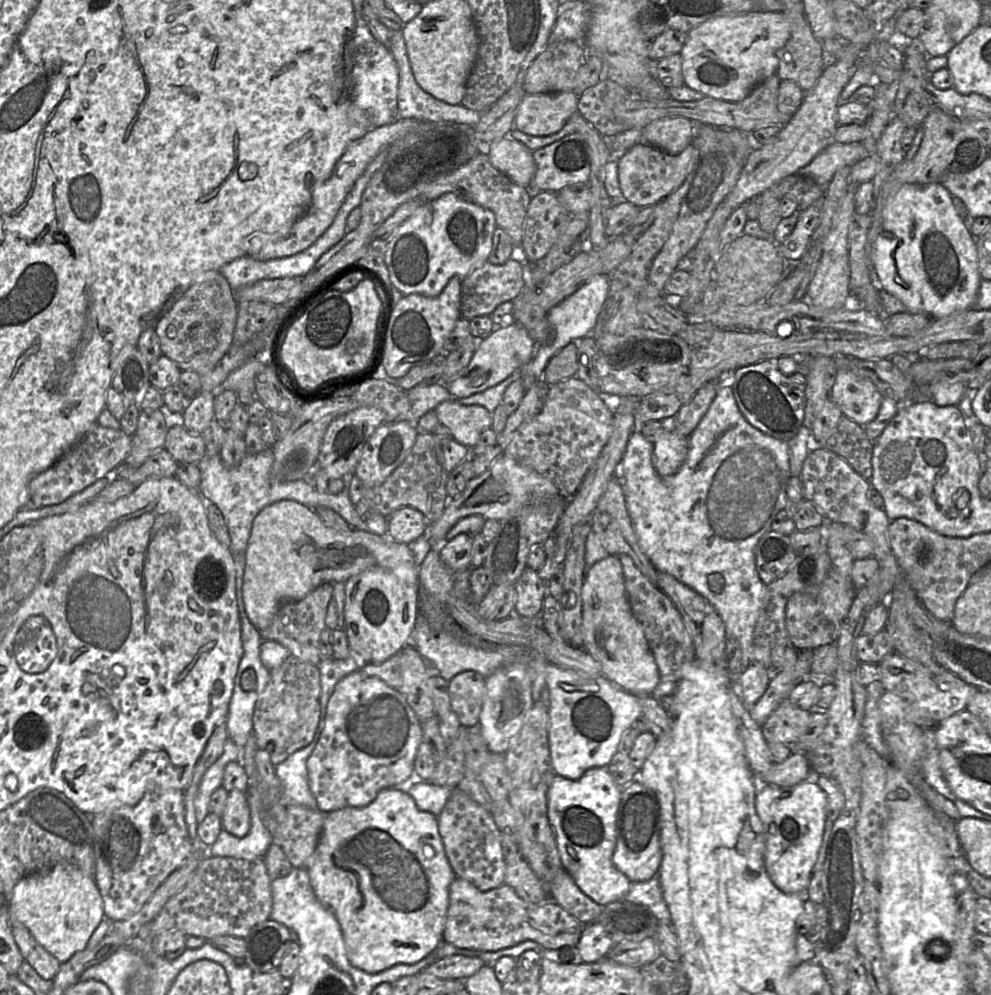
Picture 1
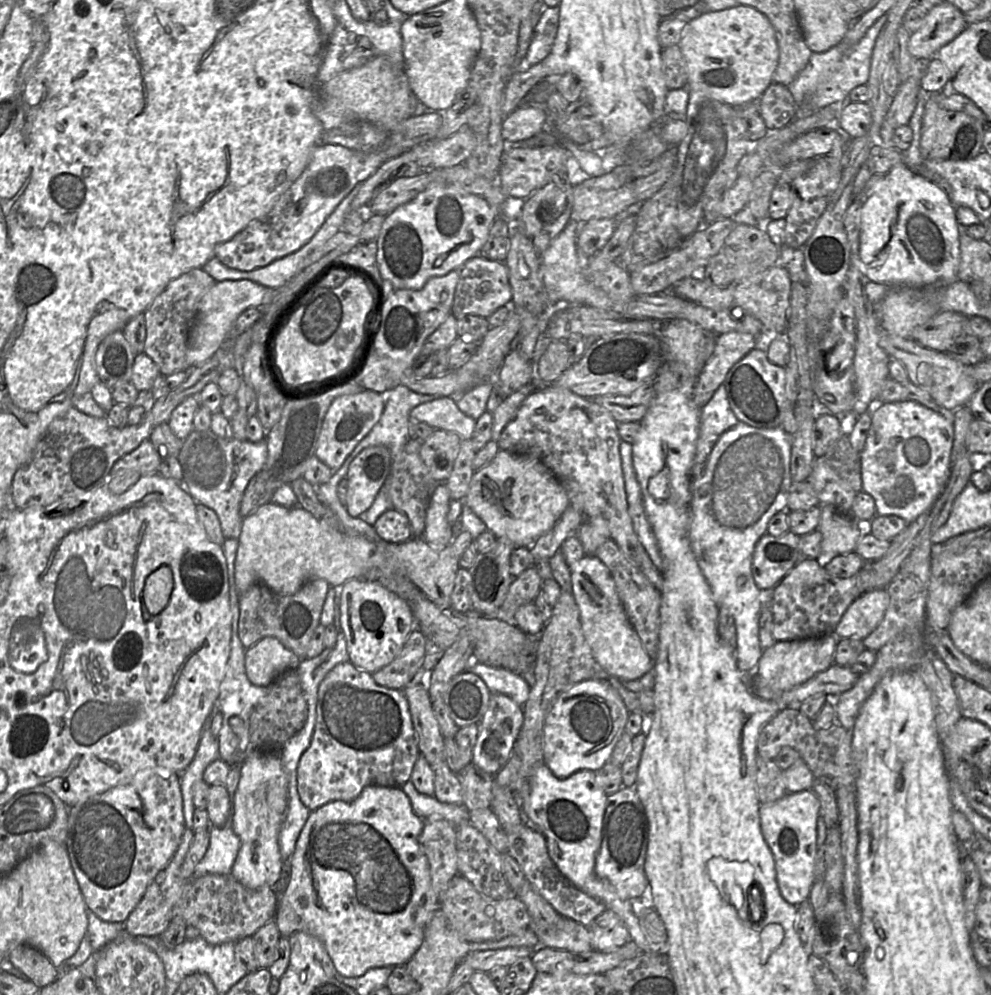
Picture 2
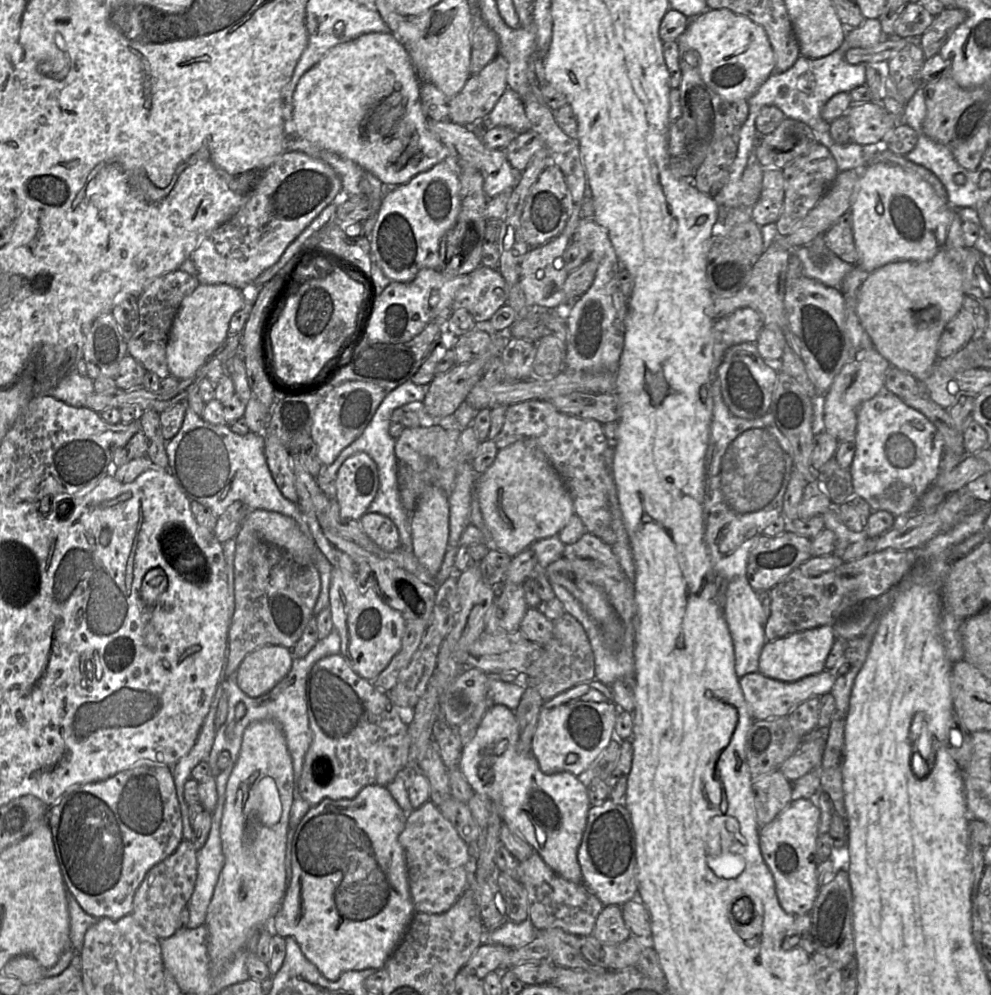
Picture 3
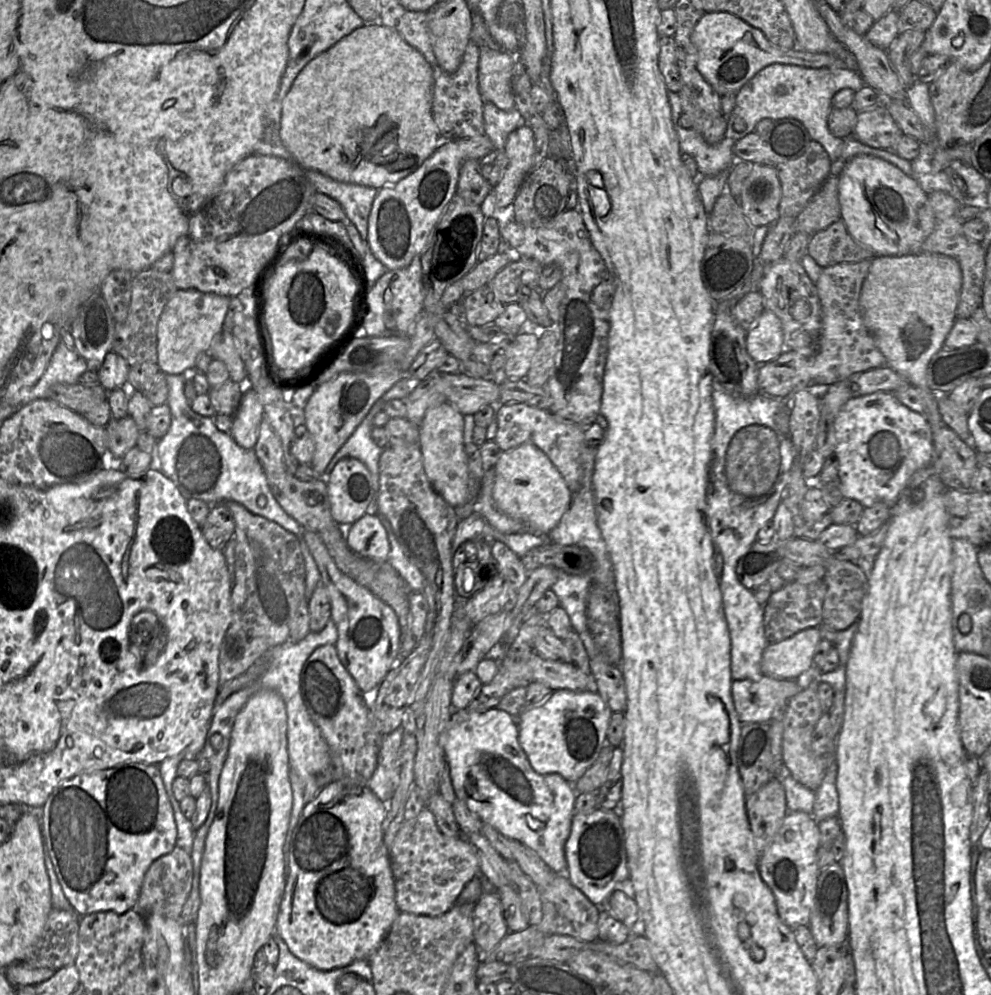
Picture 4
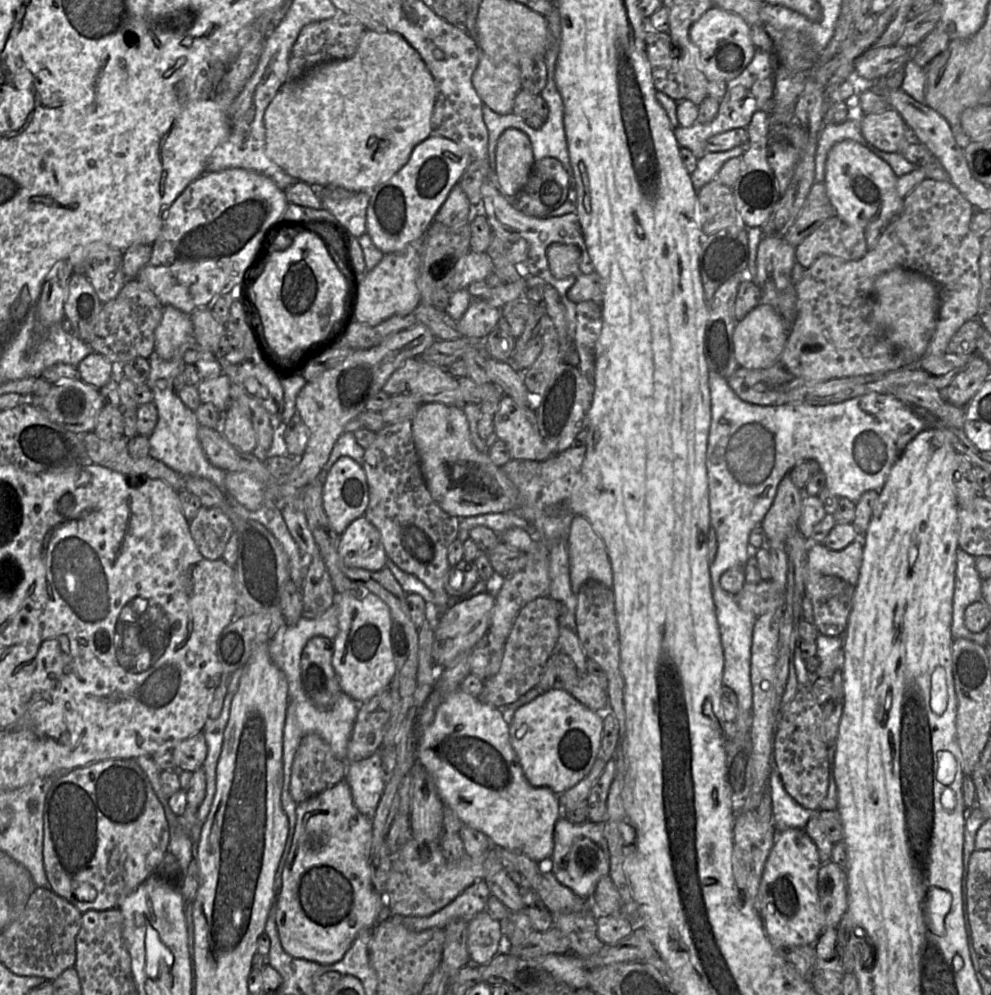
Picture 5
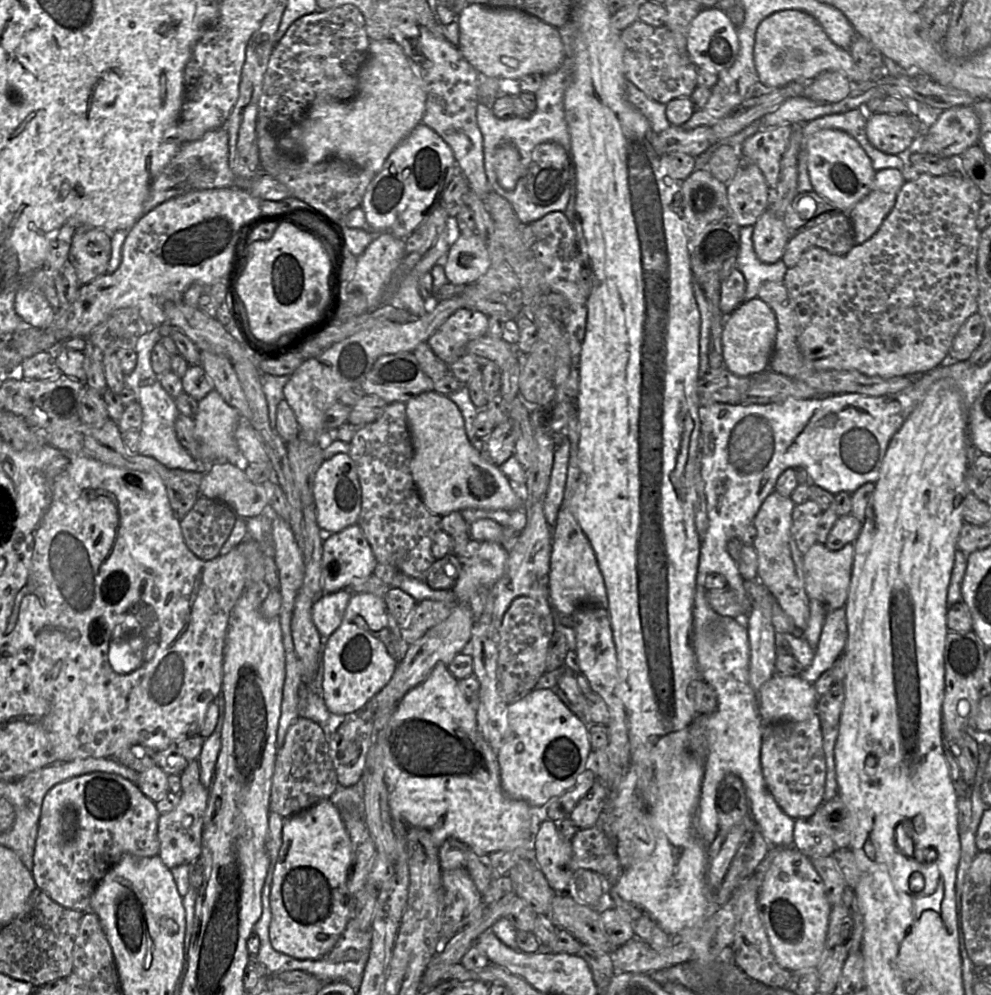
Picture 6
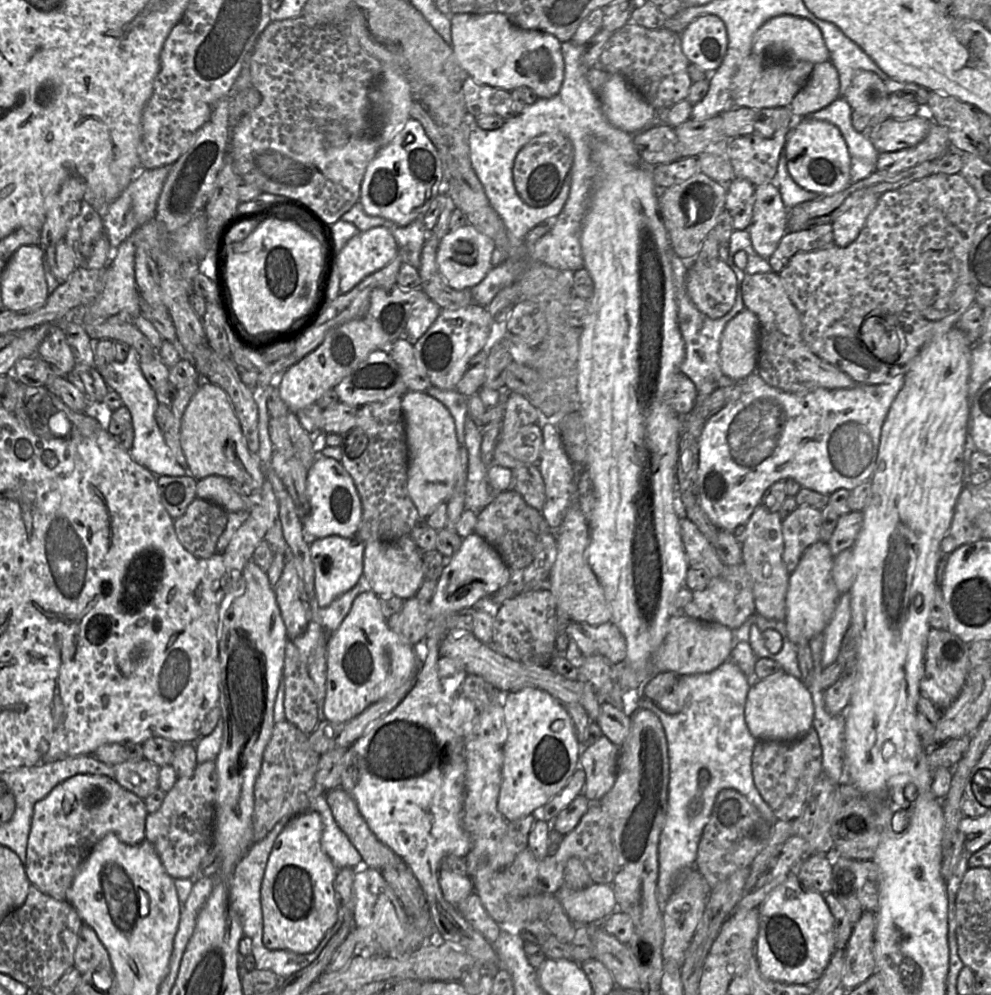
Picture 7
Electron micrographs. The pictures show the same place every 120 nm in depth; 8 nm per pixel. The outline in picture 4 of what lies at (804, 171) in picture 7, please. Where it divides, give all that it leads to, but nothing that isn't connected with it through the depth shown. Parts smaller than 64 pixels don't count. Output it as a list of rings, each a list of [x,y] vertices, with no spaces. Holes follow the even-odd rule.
[[[864,154],[848,160],[838,178],[841,219],[857,242],[870,249],[874,256],[903,256],[921,252],[922,243],[935,227],[935,217],[928,193],[915,178],[884,159]]]

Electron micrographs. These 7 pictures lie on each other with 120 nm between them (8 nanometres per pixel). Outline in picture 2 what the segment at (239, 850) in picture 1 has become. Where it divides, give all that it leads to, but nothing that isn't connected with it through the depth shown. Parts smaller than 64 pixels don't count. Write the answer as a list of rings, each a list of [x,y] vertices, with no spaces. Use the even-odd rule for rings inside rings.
[[[229,819],[224,826],[210,826],[209,845],[203,858],[196,865],[192,878],[208,874],[229,874],[240,848],[240,839],[232,830]]]

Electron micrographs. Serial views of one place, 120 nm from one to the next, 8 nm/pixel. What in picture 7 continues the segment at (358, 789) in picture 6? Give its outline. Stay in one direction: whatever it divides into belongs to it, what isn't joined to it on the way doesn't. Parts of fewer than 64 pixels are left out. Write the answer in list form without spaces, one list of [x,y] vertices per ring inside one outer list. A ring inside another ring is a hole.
[[[324,794],[312,802],[309,811],[315,811],[321,817],[321,848],[337,869],[364,867],[360,853],[337,824]]]

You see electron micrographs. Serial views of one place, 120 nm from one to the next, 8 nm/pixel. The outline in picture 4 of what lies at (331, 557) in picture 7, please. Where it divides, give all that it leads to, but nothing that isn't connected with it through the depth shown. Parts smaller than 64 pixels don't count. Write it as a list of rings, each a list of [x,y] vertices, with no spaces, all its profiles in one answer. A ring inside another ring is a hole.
[[[365,513],[345,530],[345,542],[356,555],[384,563],[390,552],[388,533],[378,514]]]

